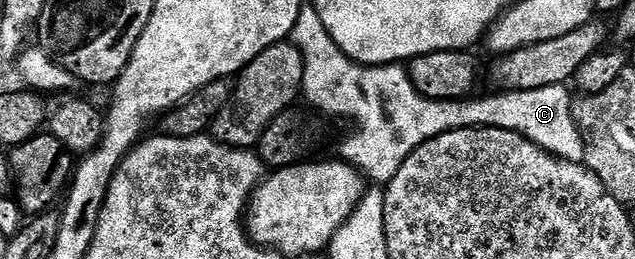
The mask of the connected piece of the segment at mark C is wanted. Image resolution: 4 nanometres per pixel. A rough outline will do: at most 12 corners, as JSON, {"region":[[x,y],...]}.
{"region":[[566,85],[506,91],[492,127],[582,163],[587,144]]}

